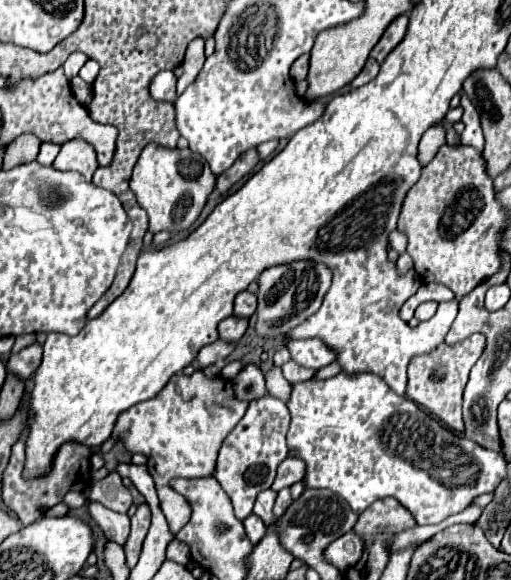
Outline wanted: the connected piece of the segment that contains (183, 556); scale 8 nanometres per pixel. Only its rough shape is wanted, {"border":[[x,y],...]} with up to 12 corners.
{"border":[[174,538],[166,548],[166,560],[188,562],[188,546]]}

